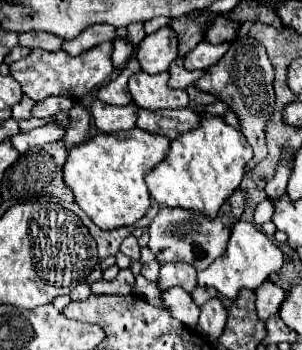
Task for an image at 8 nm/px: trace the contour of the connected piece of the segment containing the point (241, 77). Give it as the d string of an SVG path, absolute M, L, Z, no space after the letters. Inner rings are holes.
M250 35L236 37L230 43L230 49L226 51L226 55L216 65L212 65L202 79L196 81L198 89L218 95L238 115L240 129L246 135L248 143L254 147L254 157L248 163L248 169L252 169L256 163L260 163L266 157L266 139L264 139L266 131L264 129L266 129L268 119L272 119L272 111L274 111L272 81L274 81L274 67L266 55L266 49L262 47L260 41L250 39Z

